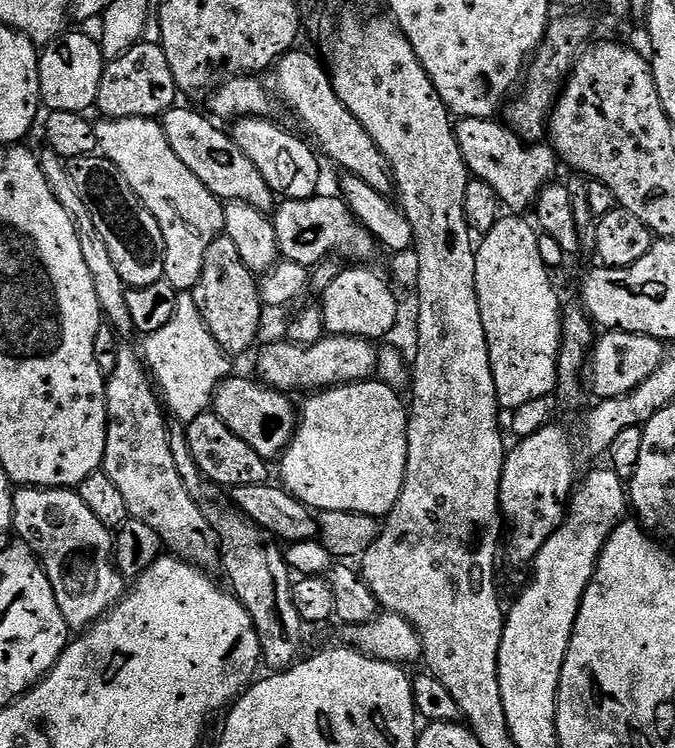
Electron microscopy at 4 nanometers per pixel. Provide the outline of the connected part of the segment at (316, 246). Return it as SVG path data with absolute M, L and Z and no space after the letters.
M317 194L309 200L284 200L275 209L274 223L281 257L305 266L315 266L333 254L348 262L372 262L378 253L376 240L356 219L339 195Z

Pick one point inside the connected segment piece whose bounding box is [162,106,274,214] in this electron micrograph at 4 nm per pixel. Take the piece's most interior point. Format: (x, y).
(209, 153)

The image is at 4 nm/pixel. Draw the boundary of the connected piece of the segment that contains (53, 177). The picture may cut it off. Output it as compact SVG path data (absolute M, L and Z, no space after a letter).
M45 147L43 151L39 153L42 174L46 174L46 182L54 198L62 202L62 210L66 210L66 214L70 214L70 222L74 222L74 230L78 234L78 246L82 250L82 258L86 261L86 266L90 269L90 279L94 281L94 294L98 294L103 319L111 324L121 337L133 335L136 327L134 322L130 322L130 310L126 306L126 294L129 287L122 282L122 274L118 274L118 269L114 267L114 262L110 258L110 250L106 242L102 242L102 234L98 234L98 229L94 227L90 210L86 210L82 197L78 195L78 190L68 173L68 164L61 156L54 154L52 148Z

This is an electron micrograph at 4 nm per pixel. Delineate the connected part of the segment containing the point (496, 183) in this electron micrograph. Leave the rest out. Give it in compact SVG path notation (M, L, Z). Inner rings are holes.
M460 118L455 121L454 127L469 173L475 179L494 186L494 194L498 194L501 205L509 213L524 214L527 208L529 211L539 198L540 191L553 183L555 176L552 175L558 169L558 161L547 143L525 142L495 119Z

